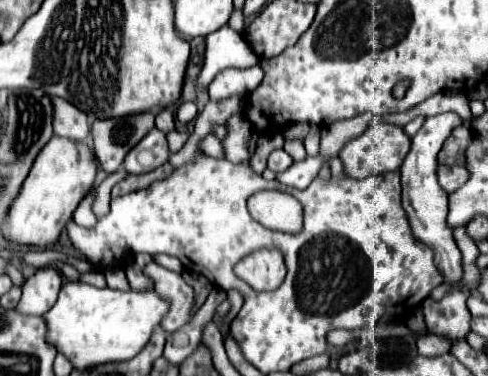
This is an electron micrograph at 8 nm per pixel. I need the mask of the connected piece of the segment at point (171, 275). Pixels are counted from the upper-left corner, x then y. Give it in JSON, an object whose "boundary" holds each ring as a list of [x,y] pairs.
{"boundary":[[[152,263],[146,273],[154,279],[154,289],[158,289],[158,293],[162,293],[162,297],[166,297],[172,305],[162,327],[170,333],[186,325],[194,315],[194,289],[182,279],[180,273],[168,271],[156,263]]]}

